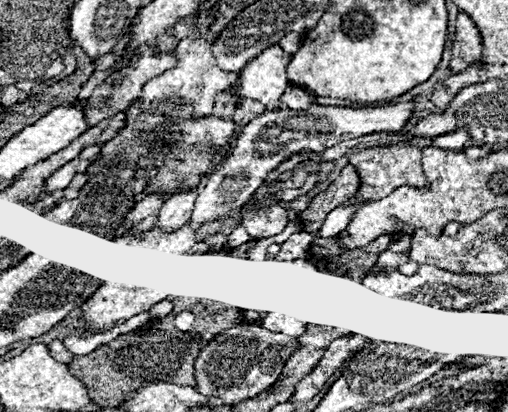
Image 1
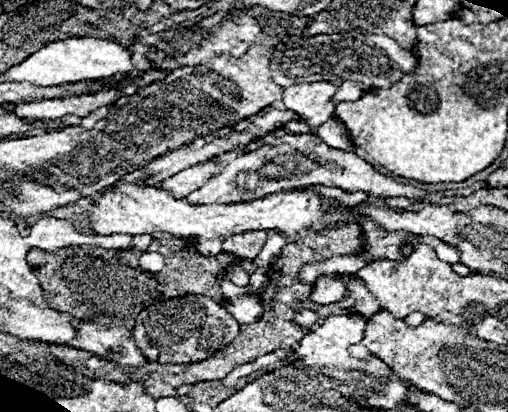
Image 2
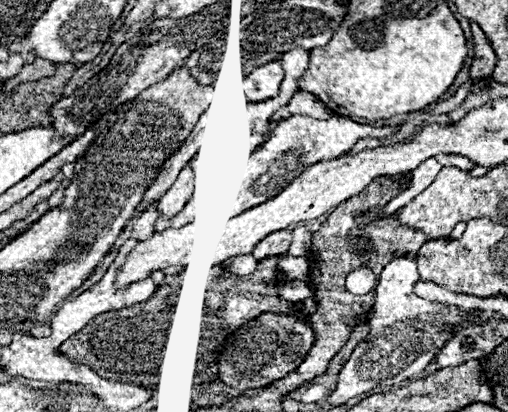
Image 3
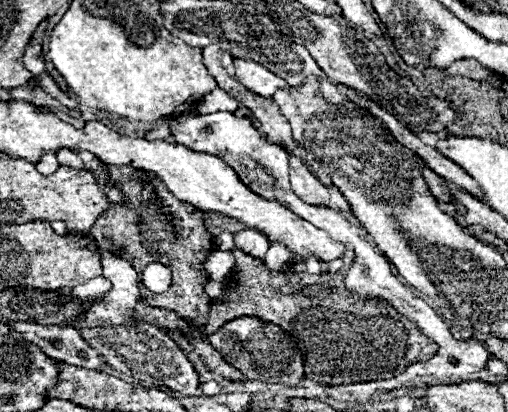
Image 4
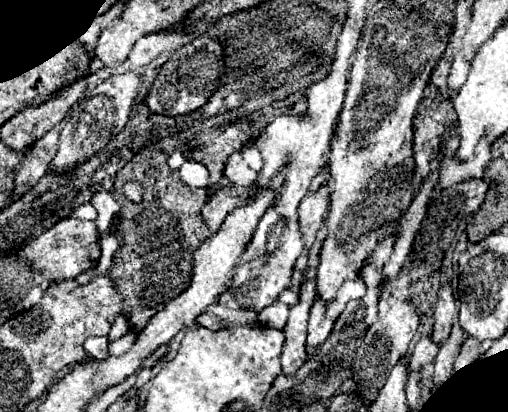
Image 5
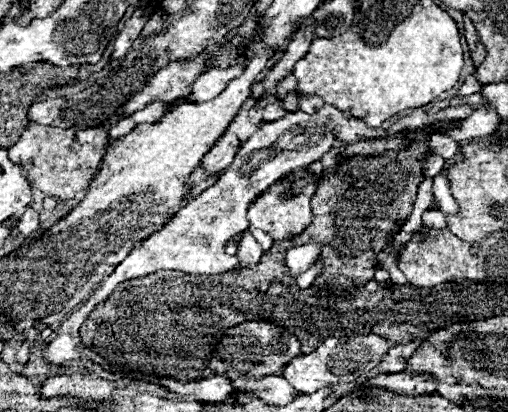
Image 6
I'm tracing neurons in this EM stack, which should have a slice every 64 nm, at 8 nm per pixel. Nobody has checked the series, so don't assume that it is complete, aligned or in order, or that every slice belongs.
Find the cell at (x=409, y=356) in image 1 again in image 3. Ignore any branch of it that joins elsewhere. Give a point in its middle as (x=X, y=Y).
(x=406, y=331)

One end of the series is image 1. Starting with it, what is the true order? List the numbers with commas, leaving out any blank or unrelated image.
1, 2, 3, 4, 5, 6

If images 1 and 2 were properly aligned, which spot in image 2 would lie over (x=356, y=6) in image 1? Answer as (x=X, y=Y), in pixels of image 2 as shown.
(x=427, y=84)

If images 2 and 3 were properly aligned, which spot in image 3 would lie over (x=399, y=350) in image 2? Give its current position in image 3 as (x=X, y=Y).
(x=457, y=271)

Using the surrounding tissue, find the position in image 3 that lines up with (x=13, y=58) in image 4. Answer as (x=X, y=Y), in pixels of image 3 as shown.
(x=506, y=59)

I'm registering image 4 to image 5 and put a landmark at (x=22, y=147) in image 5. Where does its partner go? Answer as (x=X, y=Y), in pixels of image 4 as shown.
(x=78, y=370)

